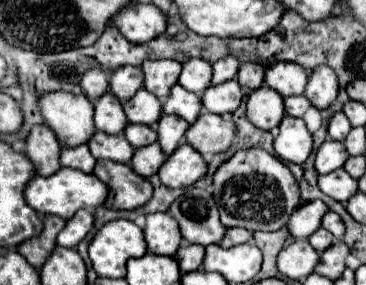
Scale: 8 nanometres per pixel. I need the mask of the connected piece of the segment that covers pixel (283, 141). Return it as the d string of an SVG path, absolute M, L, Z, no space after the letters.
M285 116L275 138L275 152L281 160L303 164L313 152L313 136L301 118Z

